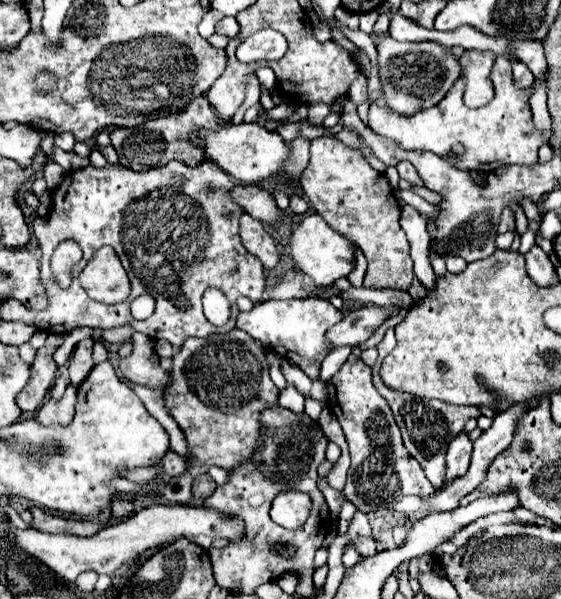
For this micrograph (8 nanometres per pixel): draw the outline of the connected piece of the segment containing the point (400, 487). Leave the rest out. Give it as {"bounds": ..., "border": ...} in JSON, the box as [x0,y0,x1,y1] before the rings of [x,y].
{"bounds":[325,360,435,514],"border":[[[347,360],[341,370],[329,380],[337,396],[337,420],[345,432],[351,452],[351,468],[347,474],[347,486],[335,498],[325,498],[331,514],[339,514],[343,498],[351,500],[361,512],[375,512],[387,506],[397,496],[431,496],[435,488],[427,480],[421,464],[409,456],[401,442],[399,426],[395,424],[393,412],[385,398],[377,392],[371,382],[371,368],[363,360]]]}

